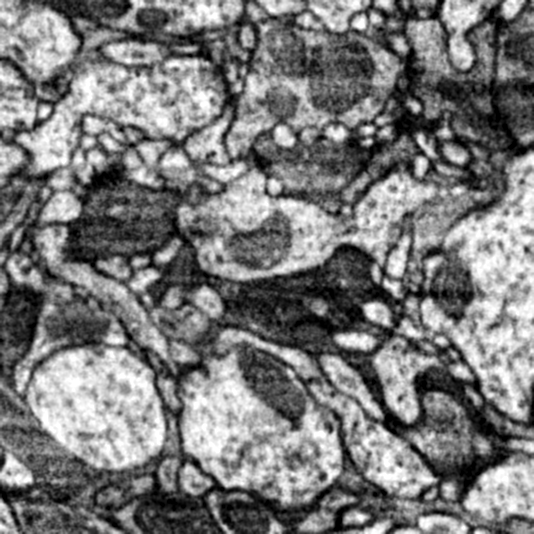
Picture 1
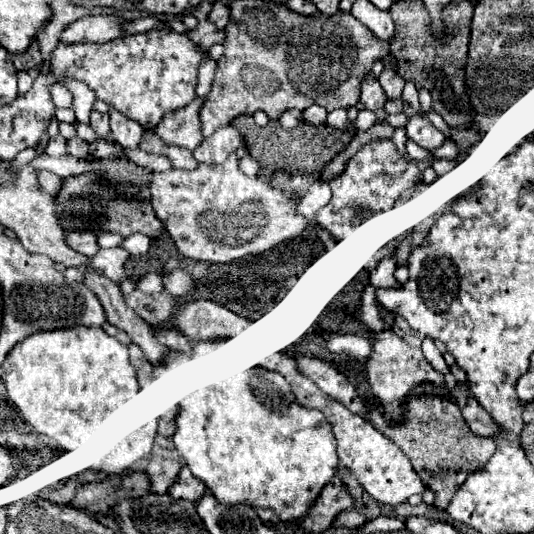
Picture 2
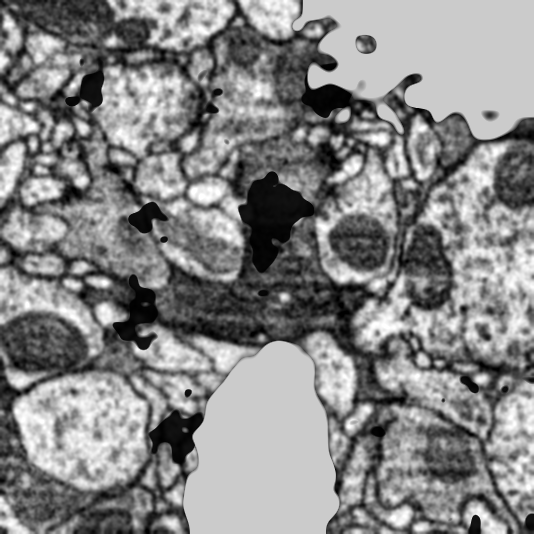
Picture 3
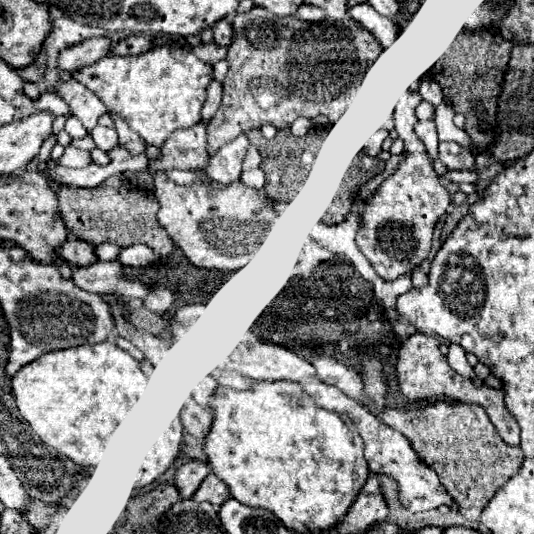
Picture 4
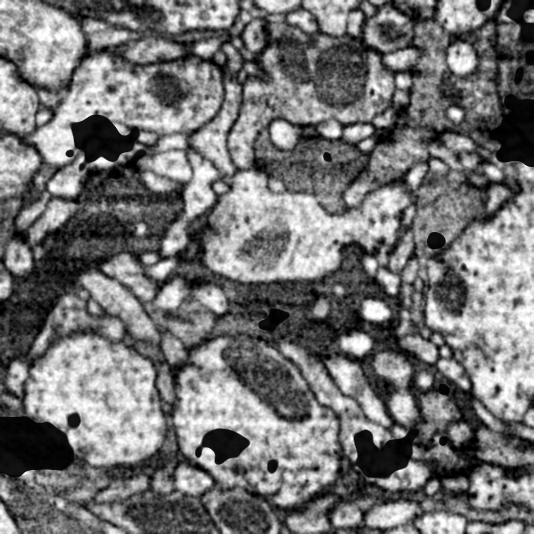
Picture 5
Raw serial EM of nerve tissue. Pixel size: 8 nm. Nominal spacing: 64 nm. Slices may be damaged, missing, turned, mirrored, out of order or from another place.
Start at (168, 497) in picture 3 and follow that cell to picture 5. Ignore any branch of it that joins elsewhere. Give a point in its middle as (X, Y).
(190, 480)

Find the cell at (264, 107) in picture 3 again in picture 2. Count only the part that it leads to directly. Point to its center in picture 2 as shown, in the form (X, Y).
(276, 59)

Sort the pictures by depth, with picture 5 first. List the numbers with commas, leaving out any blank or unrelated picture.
5, 1, 2, 4, 3

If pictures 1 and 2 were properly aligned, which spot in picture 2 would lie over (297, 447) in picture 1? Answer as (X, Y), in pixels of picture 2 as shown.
(287, 452)

